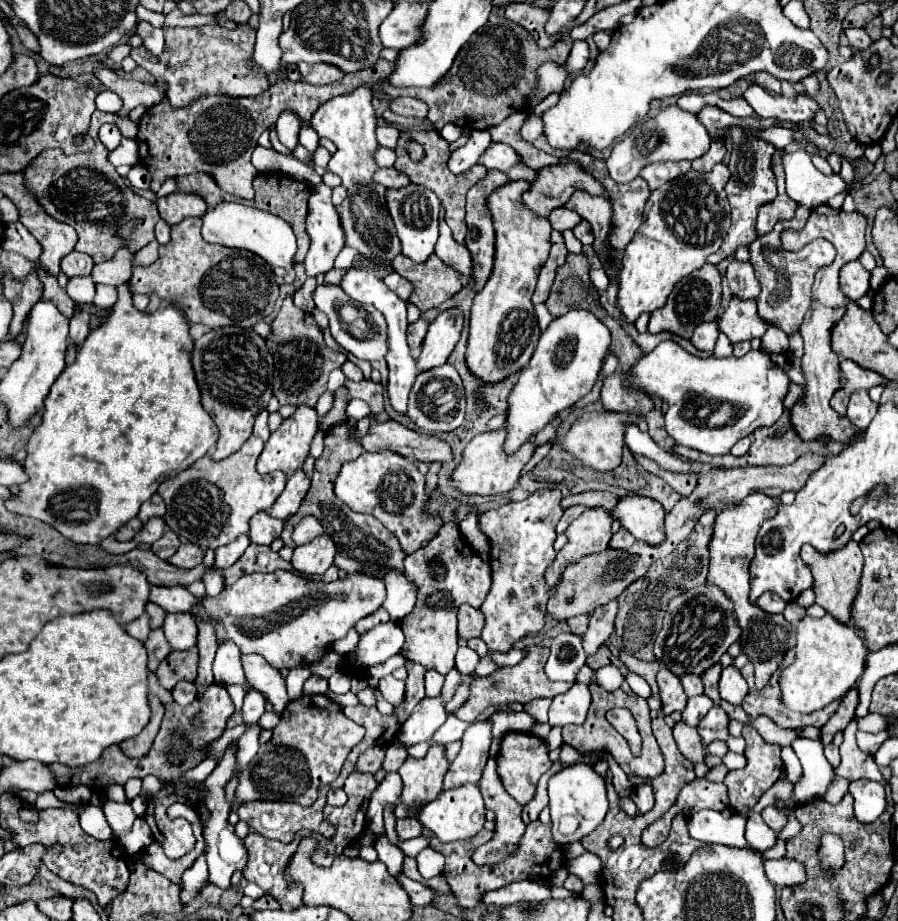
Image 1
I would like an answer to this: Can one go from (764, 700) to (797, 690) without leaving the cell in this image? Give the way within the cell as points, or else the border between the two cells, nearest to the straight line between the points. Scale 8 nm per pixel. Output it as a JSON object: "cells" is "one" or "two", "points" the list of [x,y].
{"cells":"two","points":[[780,677],[782,702],[789,709],[797,713],[813,713],[813,711],[824,709],[833,701],[842,698]]}

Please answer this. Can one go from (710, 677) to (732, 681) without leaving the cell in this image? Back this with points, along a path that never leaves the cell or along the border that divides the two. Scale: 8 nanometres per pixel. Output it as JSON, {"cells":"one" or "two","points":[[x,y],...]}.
{"cells":"two","points":[[722,700],[719,693],[718,684],[723,667]]}

